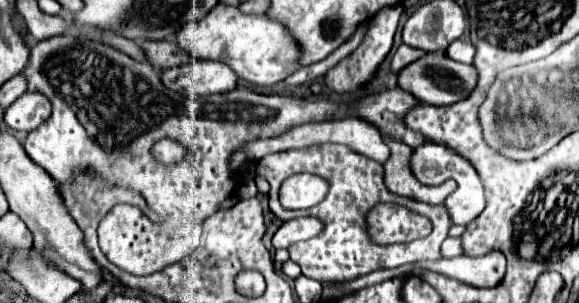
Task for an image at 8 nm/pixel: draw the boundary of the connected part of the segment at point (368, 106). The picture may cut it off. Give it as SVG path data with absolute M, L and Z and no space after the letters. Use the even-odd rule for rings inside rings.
M52 36L36 42L30 48L30 62L22 70L22 76L28 84L26 92L40 92L50 100L52 114L28 134L24 142L26 154L56 182L68 182L72 170L80 166L92 168L110 184L138 190L162 220L184 226L194 220L204 222L220 210L226 198L236 194L242 174L232 174L230 156L246 142L276 138L300 124L342 118L364 120L382 136L412 148L426 142L422 134L404 126L406 110L412 110L420 102L400 88L366 94L350 104L258 94L250 88L236 88L226 94L202 96L190 102L164 88L160 74L162 72L150 64L132 60L124 52L98 40ZM180 116L188 120L180 124ZM160 138L184 144L188 158L168 166L156 162L152 146Z

